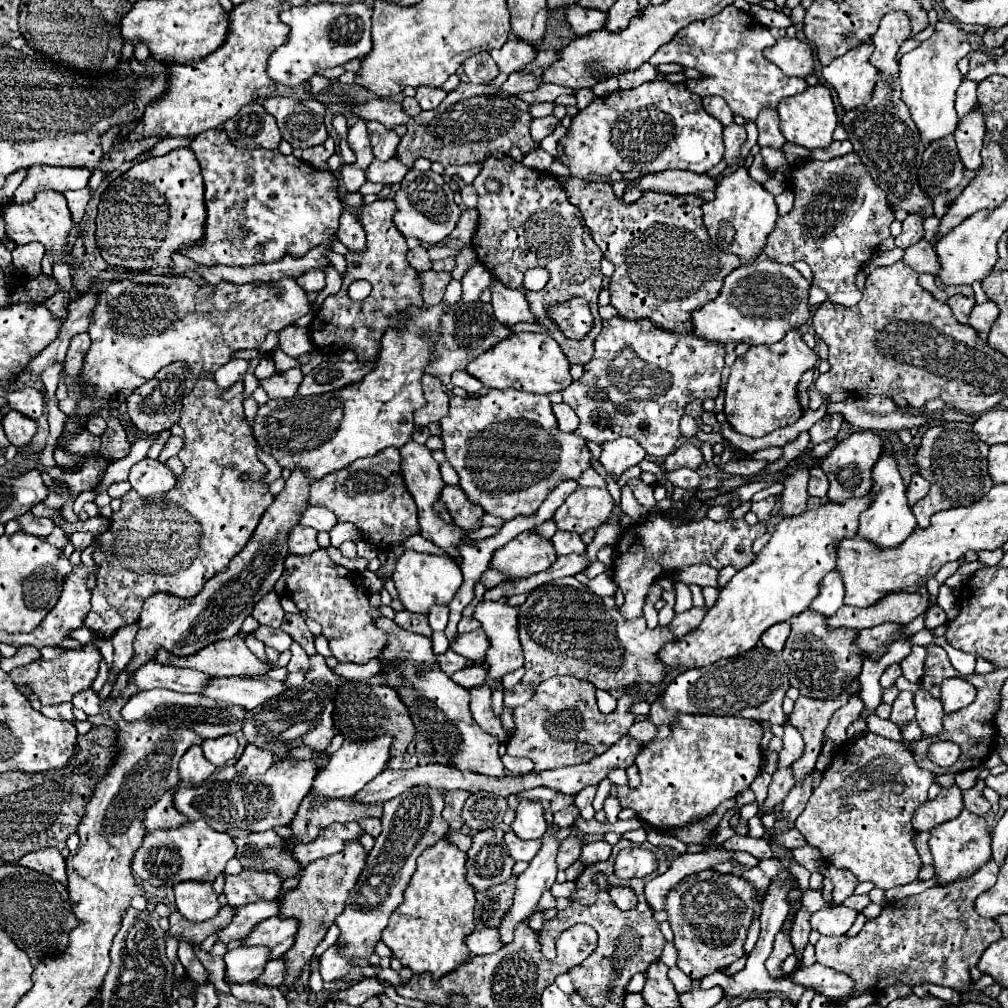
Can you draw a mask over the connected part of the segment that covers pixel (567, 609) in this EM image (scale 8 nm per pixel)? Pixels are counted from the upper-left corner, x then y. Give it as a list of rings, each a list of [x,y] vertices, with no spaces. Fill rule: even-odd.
[[[563,577],[553,583],[547,583],[545,589],[537,587],[531,593],[527,593],[525,603],[519,607],[519,629],[525,655],[525,675],[521,683],[531,687],[555,675],[573,675],[605,691],[619,687],[635,687],[639,683],[661,685],[665,677],[665,667],[657,663],[657,651],[661,649],[661,645],[673,639],[667,627],[657,627],[649,631],[643,615],[629,621],[623,615],[619,615],[617,609],[607,609],[601,597],[595,595],[587,585],[579,583],[575,577]]]

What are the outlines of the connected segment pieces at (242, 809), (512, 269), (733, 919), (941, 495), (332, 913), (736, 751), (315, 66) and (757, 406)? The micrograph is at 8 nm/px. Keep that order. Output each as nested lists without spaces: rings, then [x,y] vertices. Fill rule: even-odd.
[[[279,759],[259,781],[247,781],[235,777],[233,781],[205,781],[199,787],[177,785],[173,805],[181,811],[187,821],[205,819],[209,827],[223,831],[231,837],[247,835],[253,831],[267,831],[275,825],[289,825],[301,799],[309,793],[311,781],[317,775],[317,759]]]
[[[489,157],[485,159],[481,173],[475,177],[473,187],[479,195],[479,203],[477,203],[477,213],[479,213],[479,227],[477,233],[473,235],[473,249],[477,253],[477,259],[481,265],[489,267],[489,271],[493,273],[493,277],[503,283],[509,289],[521,289],[531,305],[531,311],[535,313],[535,317],[539,319],[541,325],[553,329],[553,339],[559,343],[559,347],[563,349],[565,357],[569,359],[569,363],[577,363],[577,365],[587,365],[593,357],[593,341],[601,331],[601,317],[597,313],[597,297],[601,291],[601,281],[603,281],[603,273],[599,267],[599,261],[603,257],[601,249],[593,243],[591,231],[585,227],[585,221],[581,217],[581,211],[571,205],[567,201],[565,191],[561,189],[561,185],[557,183],[555,177],[551,177],[549,173],[543,175],[539,171],[533,171],[529,167],[525,167],[523,163],[513,161],[511,157]],[[493,177],[495,181],[499,181],[499,191],[491,193],[485,189],[485,181]],[[533,267],[543,267],[549,271],[549,283],[543,291],[529,291],[523,287],[523,275],[527,269]],[[573,297],[583,297],[589,303],[589,309],[593,313],[593,331],[589,335],[585,335],[585,339],[565,339],[565,335],[561,335],[561,329],[557,325],[553,325],[553,321],[549,319],[547,307],[557,305],[557,303],[565,303]]]
[[[705,869],[697,873],[697,877],[687,877],[677,883],[665,897],[665,911],[675,933],[673,943],[679,951],[677,967],[689,977],[701,979],[743,957],[747,927],[751,925],[753,915],[761,911],[755,895],[749,881],[737,875],[721,875],[715,869]],[[699,881],[709,881],[713,885],[695,885]]]
[[[949,423],[949,425],[929,427],[923,433],[921,445],[915,451],[915,467],[917,473],[921,473],[927,481],[931,481],[931,491],[913,507],[919,527],[927,527],[933,513],[951,507],[971,505],[993,487],[993,479],[989,479],[987,453],[989,445],[981,443],[981,439],[973,435],[969,423]]]
[[[357,841],[357,843],[345,843],[343,851],[339,851],[337,855],[331,855],[331,857],[325,857],[325,859],[317,859],[313,863],[309,863],[301,877],[299,877],[299,885],[287,893],[283,893],[277,903],[279,903],[279,915],[283,917],[293,917],[297,919],[299,923],[299,931],[295,935],[295,943],[293,947],[283,955],[285,959],[285,967],[287,967],[287,973],[285,973],[285,981],[283,985],[289,989],[289,991],[295,991],[295,983],[299,981],[301,973],[303,973],[303,967],[309,965],[309,959],[313,957],[313,951],[315,947],[319,945],[319,941],[325,937],[327,929],[335,923],[335,917],[341,915],[343,907],[345,907],[345,901],[347,901],[347,895],[349,891],[355,887],[363,867],[365,867],[365,859],[367,859],[367,853],[365,853],[365,847]]]
[[[681,715],[677,725],[671,729],[671,735],[663,741],[653,741],[635,759],[635,765],[641,773],[639,789],[619,787],[611,789],[611,795],[621,799],[621,807],[633,809],[645,823],[669,831],[675,827],[685,827],[691,821],[705,819],[711,815],[717,805],[737,797],[743,789],[747,789],[753,779],[761,773],[761,739],[763,727],[759,721],[743,719],[743,717],[713,717],[713,715]]]
[[[351,3],[351,5],[301,5],[291,7],[281,13],[281,21],[289,25],[287,41],[273,51],[267,61],[267,75],[281,85],[297,87],[307,83],[317,71],[343,65],[355,57],[365,57],[371,51],[371,5]]]
[[[799,329],[789,331],[779,343],[749,347],[749,351],[733,363],[725,389],[725,417],[729,425],[749,437],[763,437],[775,429],[793,425],[803,415],[797,401],[797,383],[803,371],[813,369],[815,363],[817,353],[803,343]]]

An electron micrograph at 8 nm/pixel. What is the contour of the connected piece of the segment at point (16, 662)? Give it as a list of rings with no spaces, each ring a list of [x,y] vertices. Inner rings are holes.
[[[27,645],[27,647],[21,647],[21,649],[17,651],[17,655],[9,657],[9,659],[3,659],[3,661],[1,661],[1,667],[3,667],[5,671],[11,671],[11,669],[15,669],[15,667],[21,667],[21,665],[33,663],[33,661],[37,661],[37,659],[41,659],[39,649]]]

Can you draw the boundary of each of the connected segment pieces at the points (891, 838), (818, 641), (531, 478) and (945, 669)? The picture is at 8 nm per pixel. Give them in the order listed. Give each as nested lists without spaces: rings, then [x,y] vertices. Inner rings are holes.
[[[867,731],[857,741],[843,743],[835,755],[831,765],[825,769],[821,785],[813,791],[805,811],[797,817],[795,827],[803,833],[809,845],[821,851],[821,857],[835,865],[837,869],[851,871],[859,883],[869,881],[879,889],[891,889],[917,879],[921,869],[921,859],[915,849],[915,831],[911,827],[911,819],[915,809],[925,803],[927,789],[935,783],[935,773],[921,769],[913,757],[913,753],[899,741],[883,739],[877,733]],[[901,785],[901,793],[893,793],[893,787]]]
[[[807,609],[791,619],[791,635],[783,647],[783,659],[789,663],[791,685],[801,691],[801,695],[811,699],[837,699],[845,689],[849,679],[861,673],[861,651],[853,647],[855,631],[825,627],[825,617]]]
[[[491,389],[479,399],[463,399],[453,395],[451,409],[439,423],[443,429],[443,451],[447,461],[455,467],[459,475],[459,487],[465,491],[471,503],[505,521],[517,515],[533,515],[543,503],[543,499],[561,481],[579,479],[581,473],[591,465],[587,441],[575,433],[559,431],[551,401],[545,395],[521,393],[515,389]]]
[[[929,645],[927,651],[929,651],[929,655],[925,661],[925,675],[921,679],[921,685],[933,697],[940,699],[942,682],[950,677],[963,677],[963,675],[957,673],[957,669],[949,663],[947,651],[943,647]]]

